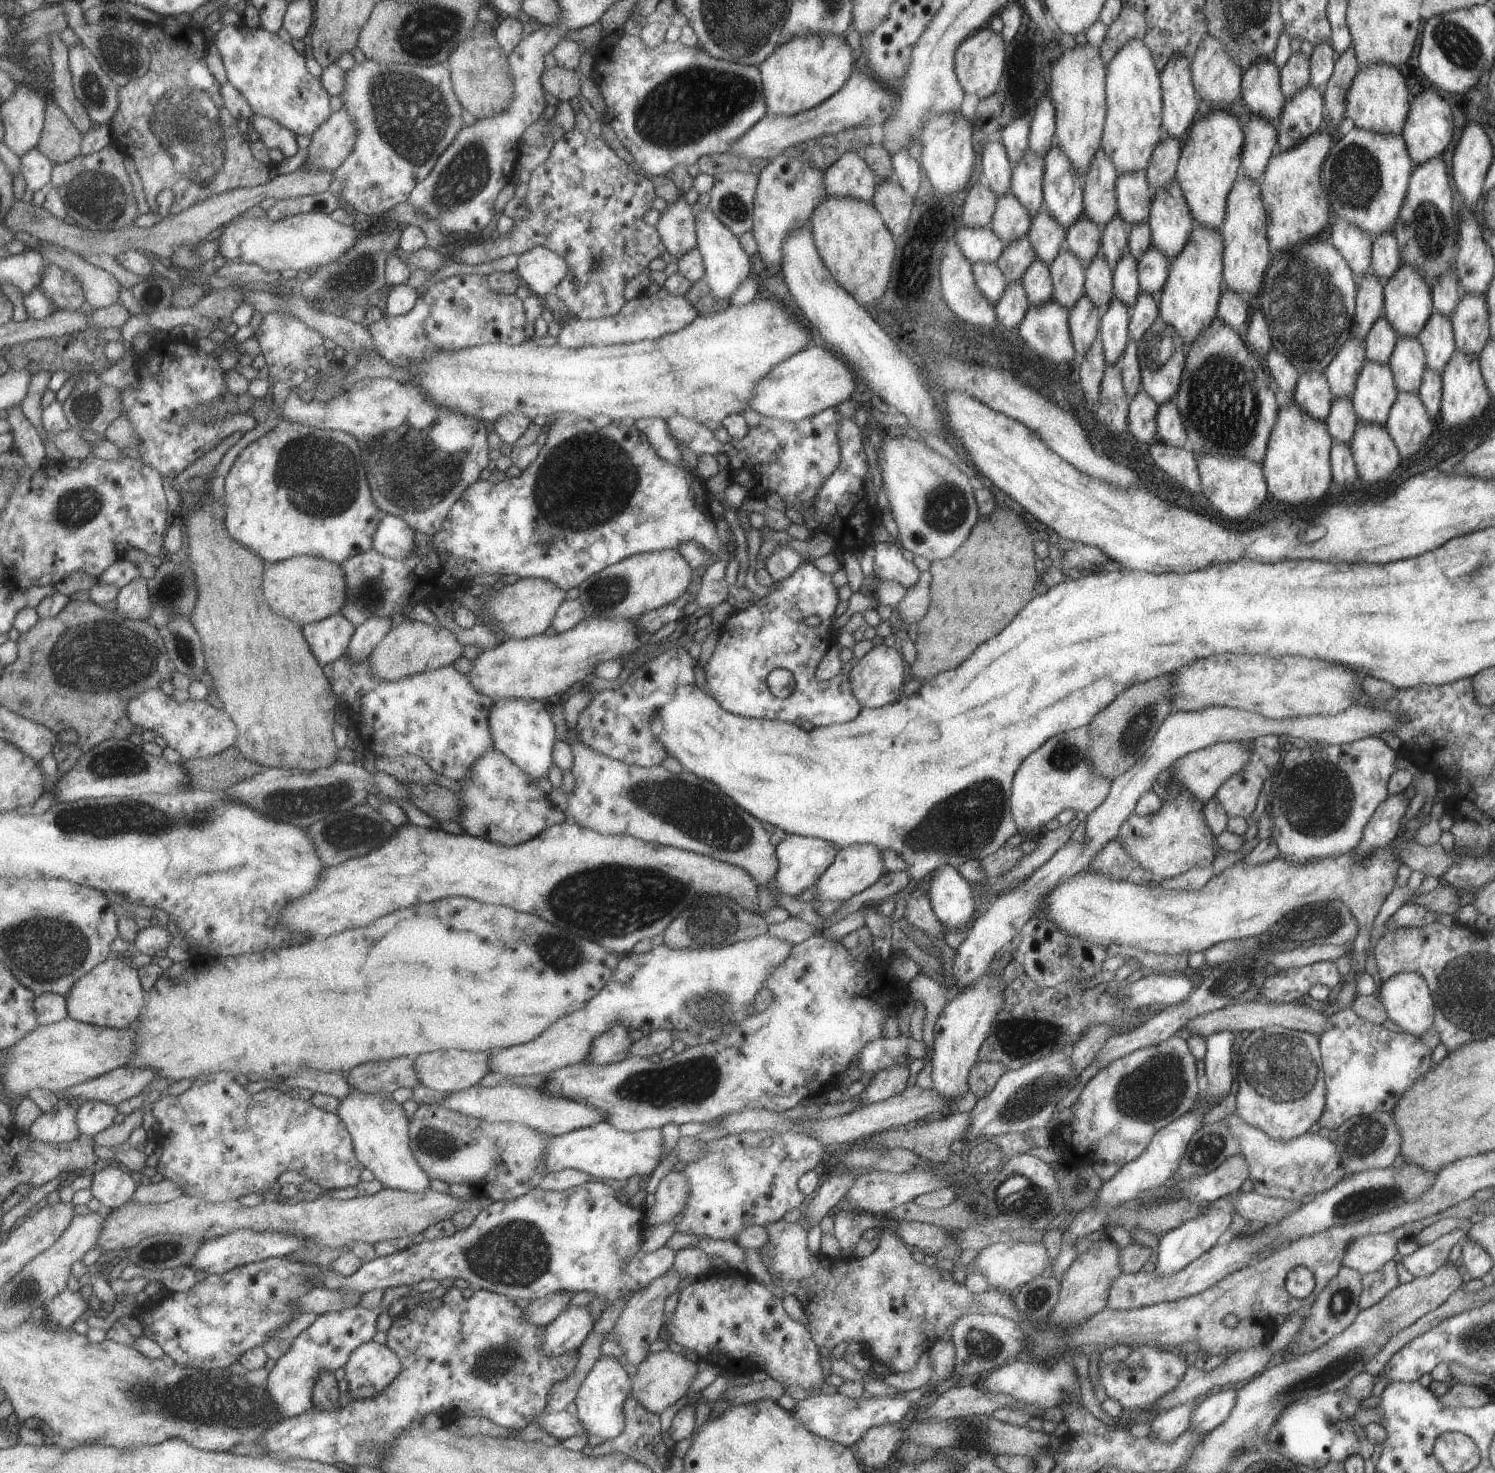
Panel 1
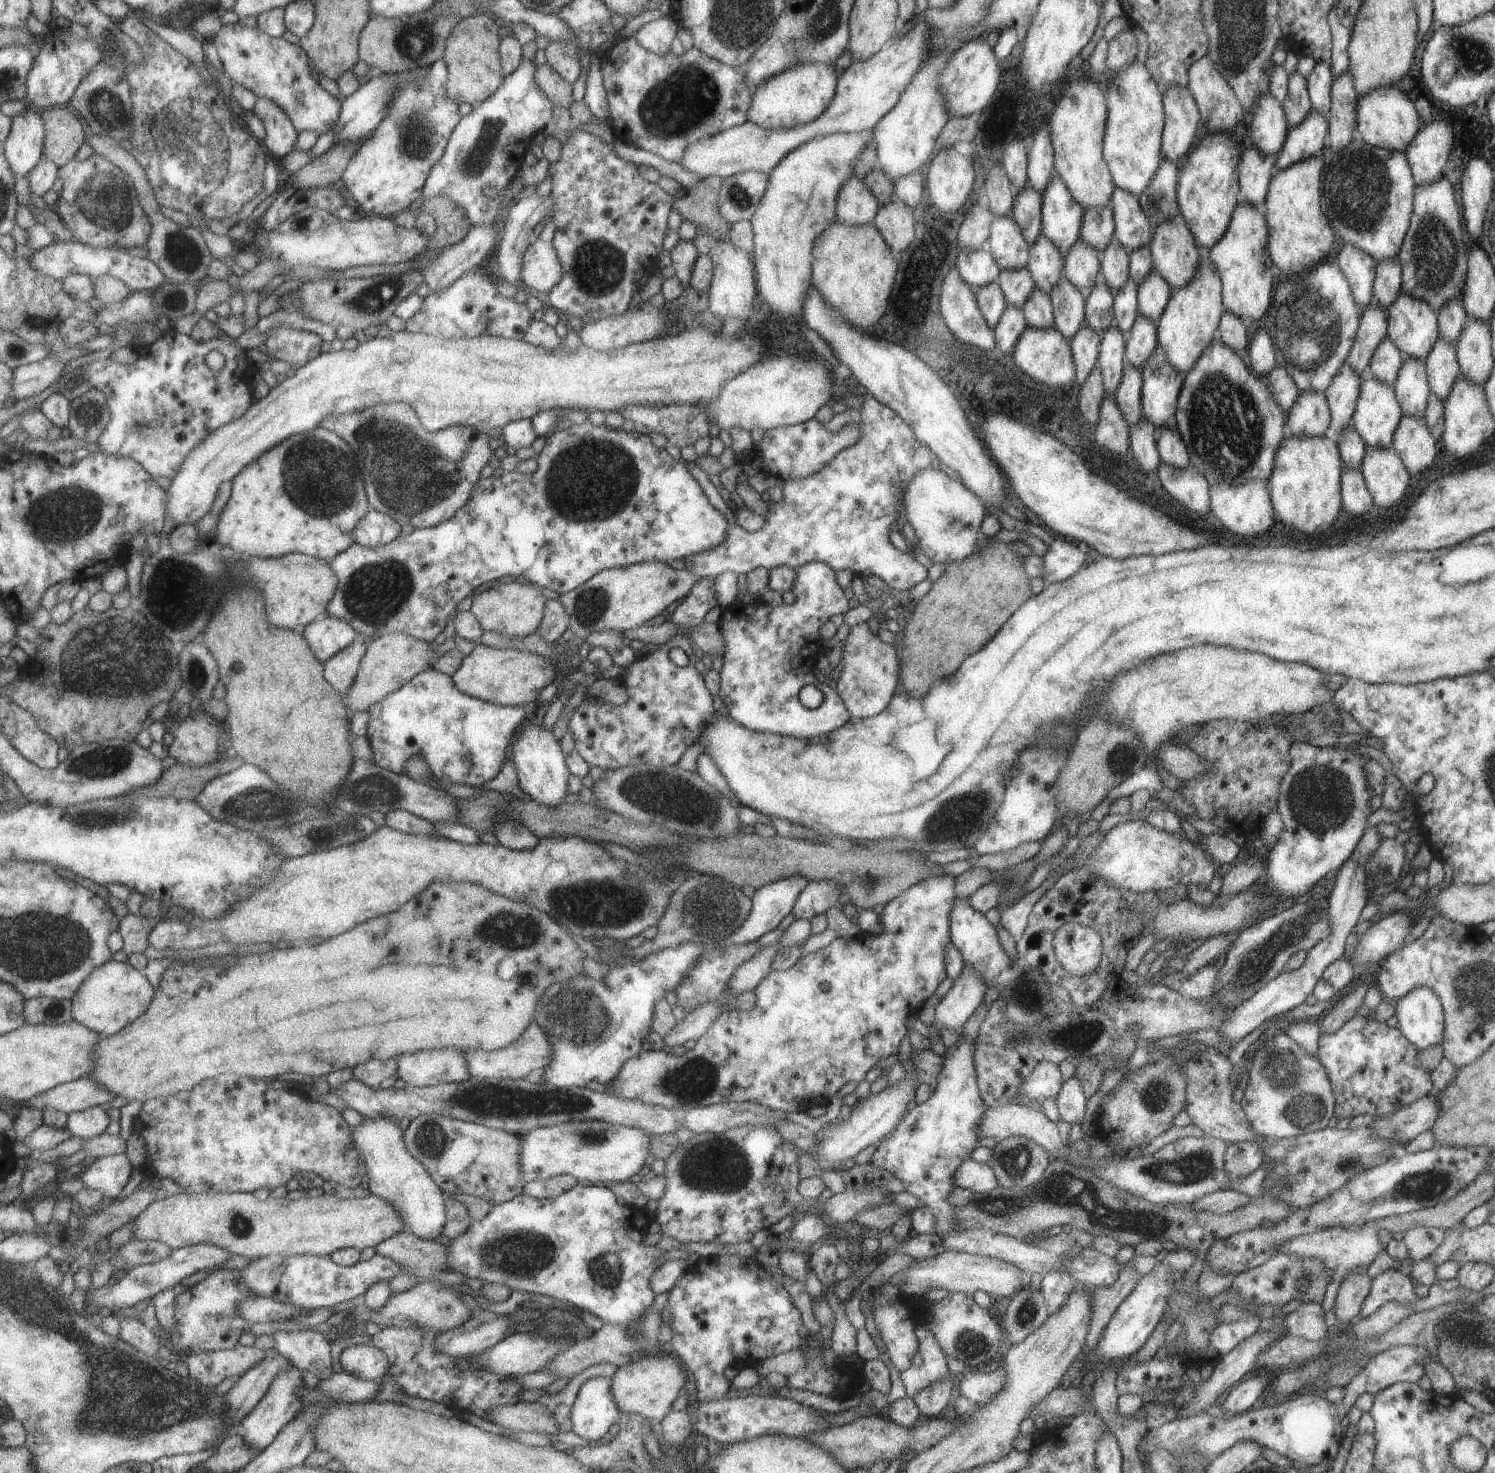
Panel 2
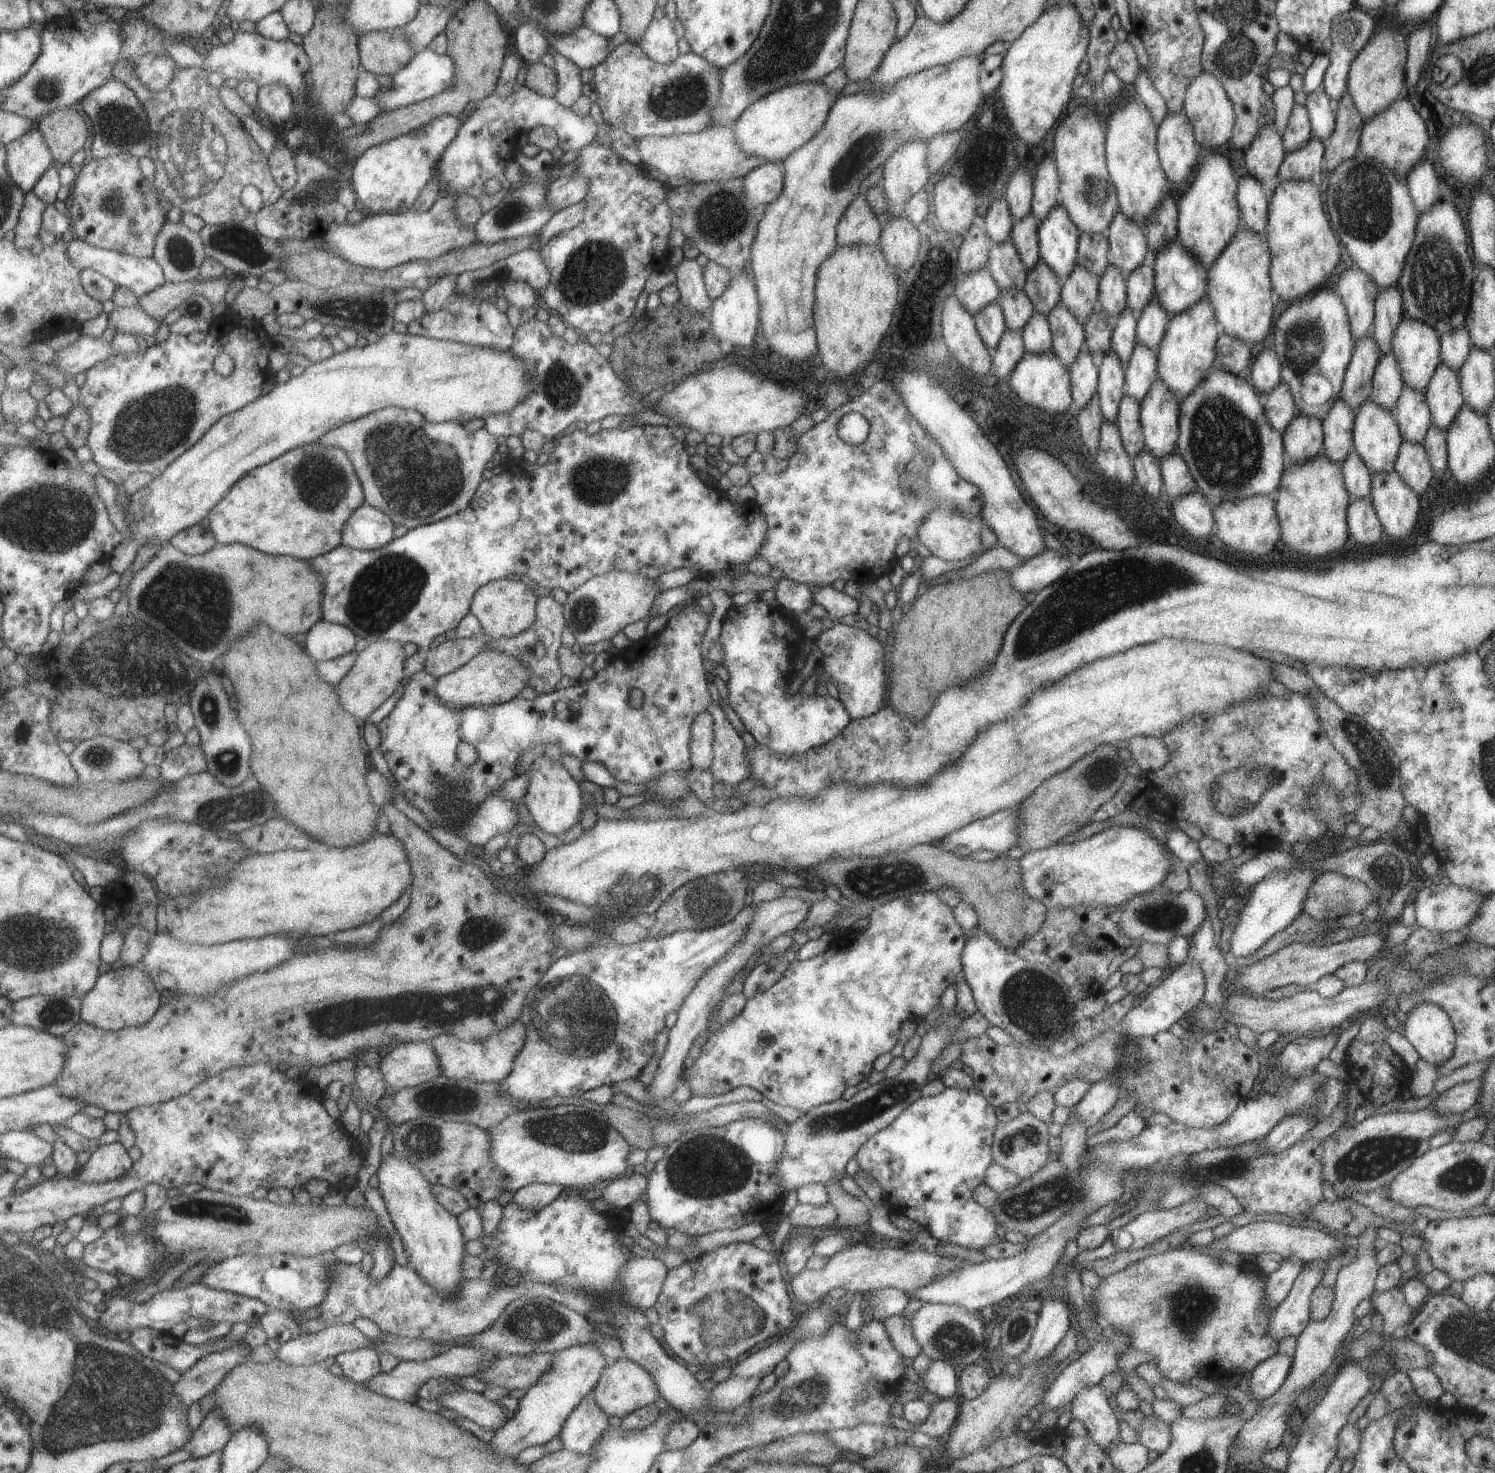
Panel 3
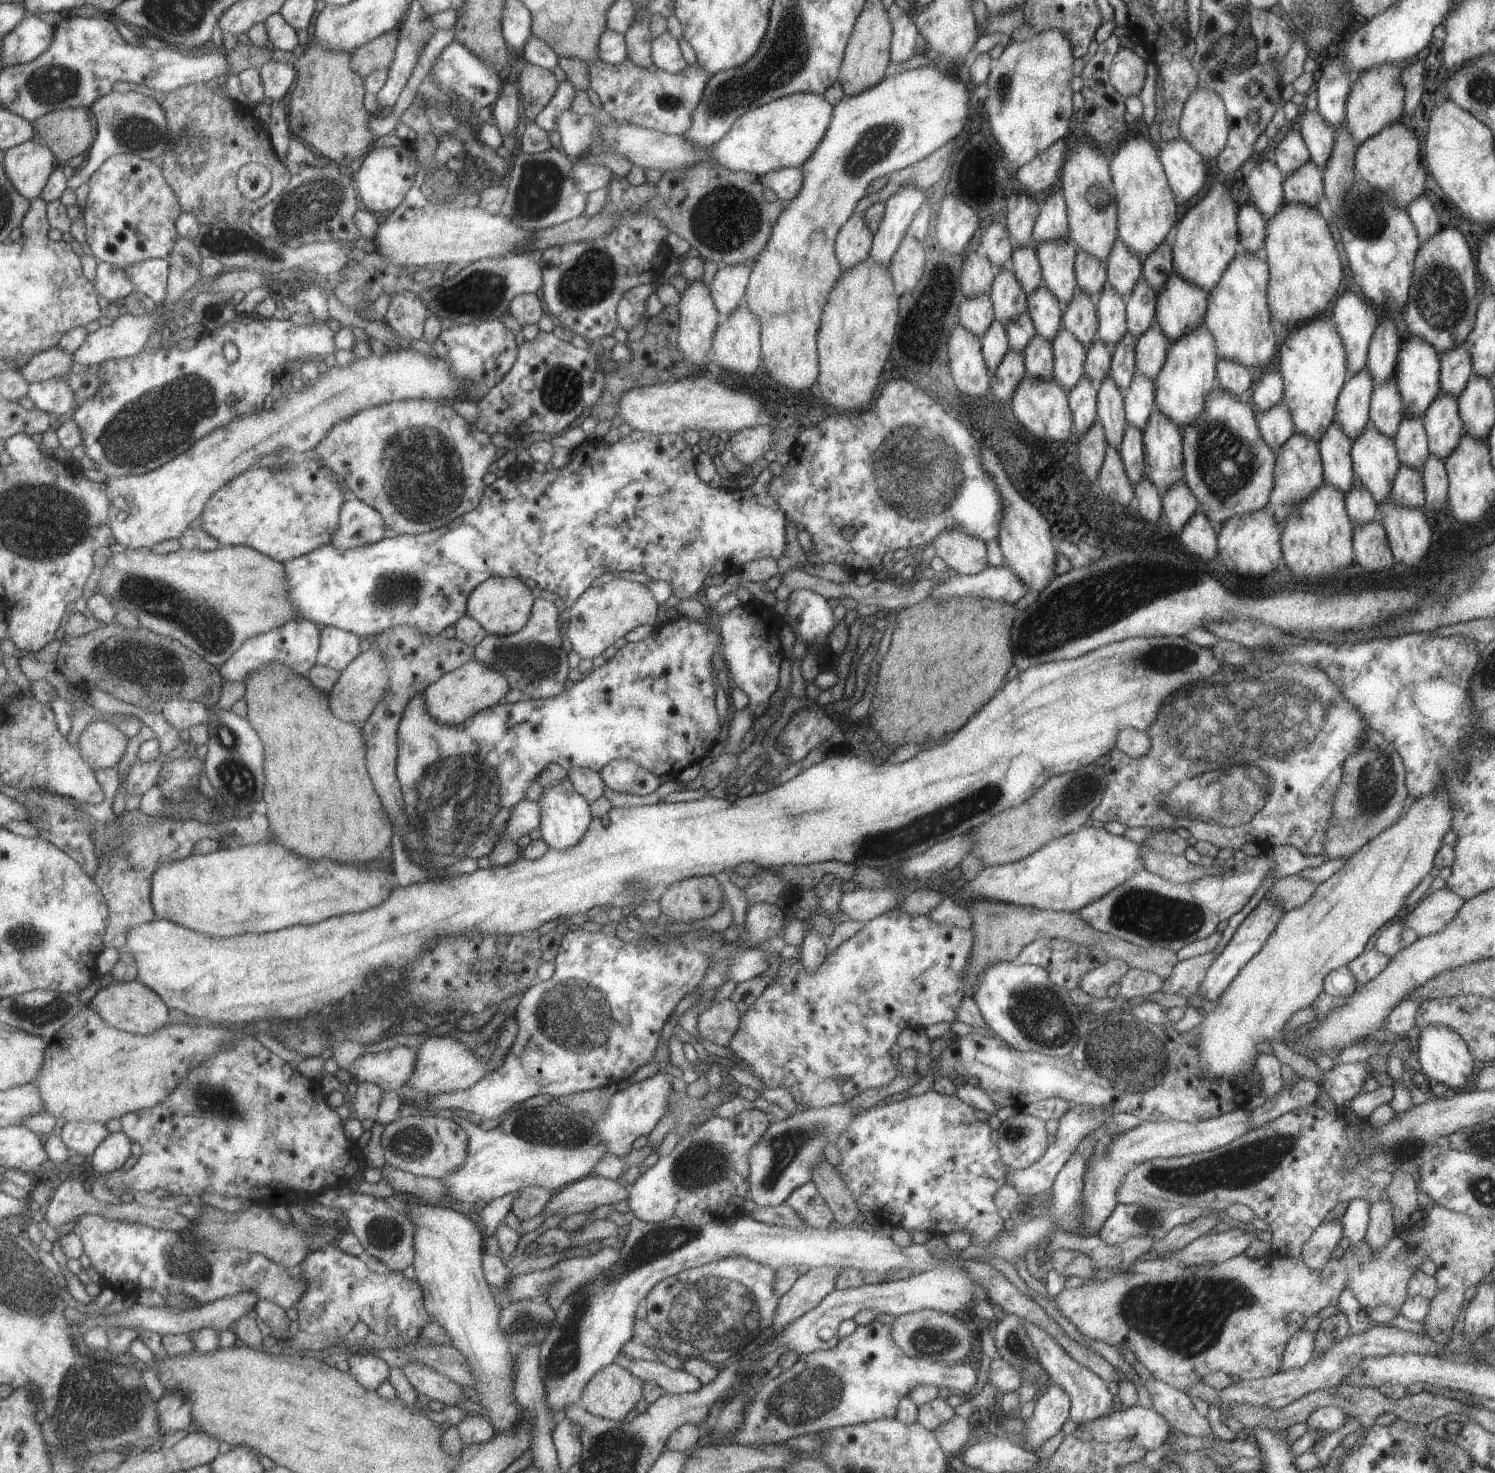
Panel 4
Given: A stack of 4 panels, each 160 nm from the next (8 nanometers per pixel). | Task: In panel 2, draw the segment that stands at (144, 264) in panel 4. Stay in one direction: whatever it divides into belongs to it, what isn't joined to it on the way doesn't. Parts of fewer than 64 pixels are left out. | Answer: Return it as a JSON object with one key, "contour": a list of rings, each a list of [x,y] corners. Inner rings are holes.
{"contour":[[[72,239],[70,243],[64,244],[59,242],[43,247],[30,256],[32,267],[46,277],[53,277],[63,280],[72,274],[89,275],[90,277],[98,277],[108,274],[114,277],[119,277],[123,282],[126,282],[133,290],[137,291],[152,291],[155,290],[161,283],[167,280],[167,275],[154,263],[149,257],[140,258],[131,256],[127,250],[123,248],[110,247],[92,247],[91,245],[83,244],[81,241]]]}

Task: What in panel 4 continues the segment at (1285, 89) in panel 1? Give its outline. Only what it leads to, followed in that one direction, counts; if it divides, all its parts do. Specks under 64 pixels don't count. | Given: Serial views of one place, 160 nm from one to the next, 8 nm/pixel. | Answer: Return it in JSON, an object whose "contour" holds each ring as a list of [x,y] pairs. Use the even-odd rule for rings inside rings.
{"contour":[[[1296,124],[1275,146],[1271,157],[1285,177],[1310,160],[1307,147],[1300,131],[1296,129]]]}

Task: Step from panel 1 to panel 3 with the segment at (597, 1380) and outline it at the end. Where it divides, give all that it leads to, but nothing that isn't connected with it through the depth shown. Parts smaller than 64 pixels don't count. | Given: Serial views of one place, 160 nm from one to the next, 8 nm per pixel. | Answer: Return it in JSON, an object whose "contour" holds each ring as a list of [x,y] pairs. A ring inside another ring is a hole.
{"contour":[[[587,1394],[567,1416],[558,1436],[563,1449],[583,1454],[593,1447],[593,1442],[607,1426],[609,1426],[608,1417],[593,1402],[591,1395]]]}

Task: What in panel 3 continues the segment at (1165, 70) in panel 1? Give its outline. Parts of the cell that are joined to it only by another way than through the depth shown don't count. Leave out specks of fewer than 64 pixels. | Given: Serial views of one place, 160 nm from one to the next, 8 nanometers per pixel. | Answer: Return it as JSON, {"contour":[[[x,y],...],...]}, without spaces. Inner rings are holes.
{"contour":[[[1181,111],[1169,113],[1161,120],[1156,132],[1156,151],[1172,187],[1177,191],[1191,178],[1197,164],[1197,149],[1194,132],[1186,114]]]}

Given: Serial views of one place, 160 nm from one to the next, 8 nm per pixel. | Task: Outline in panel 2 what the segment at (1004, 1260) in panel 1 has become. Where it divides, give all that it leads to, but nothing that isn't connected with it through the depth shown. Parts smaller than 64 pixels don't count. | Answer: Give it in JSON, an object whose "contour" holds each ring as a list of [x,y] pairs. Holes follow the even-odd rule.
{"contour":[[[953,1251],[942,1252],[939,1256],[916,1261],[910,1270],[900,1271],[905,1274],[905,1282],[899,1291],[901,1295],[922,1296],[932,1288],[944,1288],[950,1292],[962,1292],[972,1295],[975,1291],[986,1292],[991,1298],[1005,1302],[1021,1288],[1020,1268],[1007,1261],[987,1255],[970,1255]]]}

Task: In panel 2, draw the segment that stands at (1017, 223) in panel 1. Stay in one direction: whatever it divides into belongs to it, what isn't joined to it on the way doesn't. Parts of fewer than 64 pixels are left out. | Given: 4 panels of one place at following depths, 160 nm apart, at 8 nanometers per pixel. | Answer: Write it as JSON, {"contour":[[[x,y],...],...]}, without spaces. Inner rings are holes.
{"contour":[[[1011,215],[994,218],[991,221],[986,249],[1000,270],[1027,266],[1029,245]]]}

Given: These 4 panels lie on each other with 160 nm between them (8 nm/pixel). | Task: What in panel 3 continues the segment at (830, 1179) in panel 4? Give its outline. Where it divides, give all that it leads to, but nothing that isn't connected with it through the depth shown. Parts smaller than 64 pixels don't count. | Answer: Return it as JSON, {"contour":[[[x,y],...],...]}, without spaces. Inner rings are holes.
{"contour":[[[827,1182],[825,1184],[828,1203],[835,1208],[836,1223],[839,1228],[847,1226],[858,1227],[868,1222],[870,1216],[865,1204],[847,1194],[840,1182]]]}

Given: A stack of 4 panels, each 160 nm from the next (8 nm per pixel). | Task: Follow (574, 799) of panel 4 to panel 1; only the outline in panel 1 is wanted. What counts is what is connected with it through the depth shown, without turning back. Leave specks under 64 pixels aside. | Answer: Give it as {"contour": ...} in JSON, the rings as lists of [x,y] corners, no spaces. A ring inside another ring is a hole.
{"contour":[[[504,698],[494,702],[489,718],[495,746],[533,780],[538,782],[541,776],[547,777],[547,770],[553,765],[552,754],[556,740],[550,710],[546,709],[545,702]]]}

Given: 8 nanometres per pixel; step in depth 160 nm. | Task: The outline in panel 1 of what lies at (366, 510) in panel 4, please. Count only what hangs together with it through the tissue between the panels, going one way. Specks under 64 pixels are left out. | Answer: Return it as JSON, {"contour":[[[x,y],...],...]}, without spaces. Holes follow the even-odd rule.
{"contour":[[[387,514],[380,522],[374,548],[398,561],[404,561],[415,546],[415,529],[403,518]]]}

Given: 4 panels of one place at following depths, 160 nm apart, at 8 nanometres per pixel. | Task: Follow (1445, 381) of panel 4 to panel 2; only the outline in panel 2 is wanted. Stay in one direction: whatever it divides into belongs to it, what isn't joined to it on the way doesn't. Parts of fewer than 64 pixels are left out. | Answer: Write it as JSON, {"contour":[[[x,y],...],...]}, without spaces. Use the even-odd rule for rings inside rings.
{"contour":[[[1453,297],[1445,301],[1436,312],[1438,336],[1448,340],[1448,343],[1455,344],[1456,338],[1463,330],[1467,315],[1460,297]]]}

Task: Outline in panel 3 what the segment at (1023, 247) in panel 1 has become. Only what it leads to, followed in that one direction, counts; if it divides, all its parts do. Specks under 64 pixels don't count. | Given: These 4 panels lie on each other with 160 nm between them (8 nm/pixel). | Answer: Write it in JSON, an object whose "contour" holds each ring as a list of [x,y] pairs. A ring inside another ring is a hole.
{"contour":[[[1023,289],[1000,291],[997,303],[1001,307],[1006,328],[1014,331],[1019,331],[1034,311]]]}

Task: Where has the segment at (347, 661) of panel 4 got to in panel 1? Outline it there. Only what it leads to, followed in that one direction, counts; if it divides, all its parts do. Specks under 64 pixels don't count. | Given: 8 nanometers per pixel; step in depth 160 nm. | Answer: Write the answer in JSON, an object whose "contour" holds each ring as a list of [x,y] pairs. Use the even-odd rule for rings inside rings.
{"contour":[[[341,613],[309,623],[302,629],[322,667],[347,655],[356,633],[355,623]]]}

